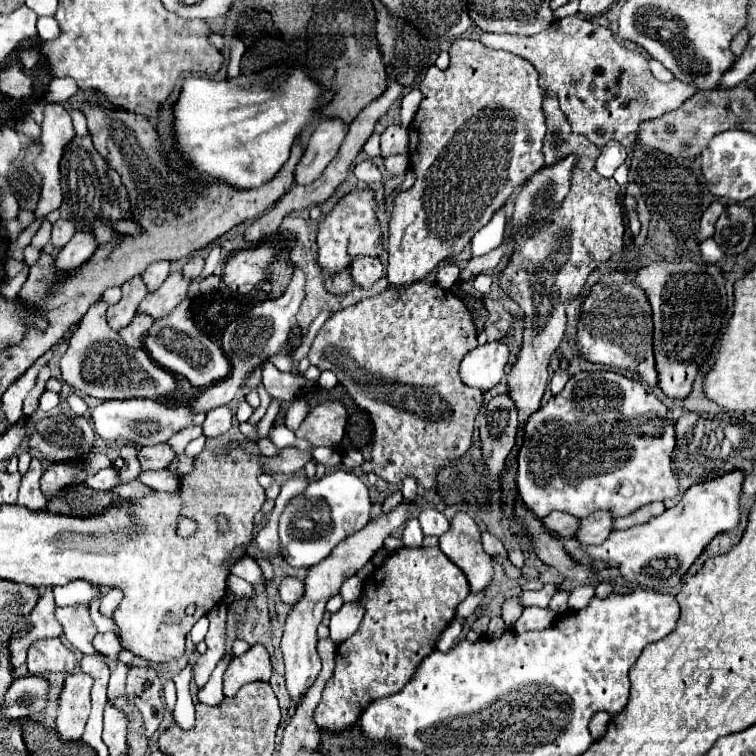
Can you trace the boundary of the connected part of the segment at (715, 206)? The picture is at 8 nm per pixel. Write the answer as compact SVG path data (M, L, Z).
M713 202L701 216L701 224L699 224L699 234L697 234L697 242L703 242L707 238L713 236L713 230L715 230L715 220L719 218L719 214L725 210L723 204L719 202Z

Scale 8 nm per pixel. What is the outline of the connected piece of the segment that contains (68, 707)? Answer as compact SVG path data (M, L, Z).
M77 672L71 674L63 686L59 698L59 718L57 718L57 734L63 742L79 742L85 730L85 722L89 718L91 708L91 690L93 678L89 674Z

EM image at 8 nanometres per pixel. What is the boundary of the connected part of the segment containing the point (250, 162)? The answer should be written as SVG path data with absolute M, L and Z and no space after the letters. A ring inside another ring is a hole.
M271 66L253 76L239 76L235 80L213 78L185 78L181 96L175 104L175 140L183 158L205 176L225 180L235 188L257 188L269 182L279 168L287 162L293 140L311 122L321 104L327 104L331 96L319 92L315 84L301 68Z

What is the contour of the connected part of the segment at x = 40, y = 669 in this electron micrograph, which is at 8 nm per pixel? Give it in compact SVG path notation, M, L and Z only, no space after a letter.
M59 638L37 640L29 646L27 670L29 674L71 672L77 666L77 656Z

